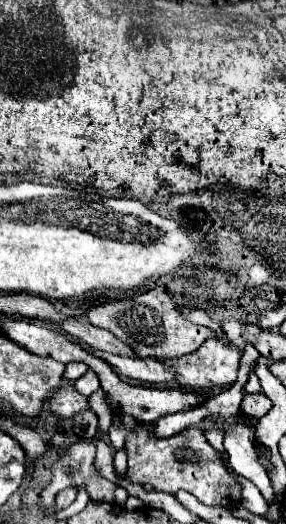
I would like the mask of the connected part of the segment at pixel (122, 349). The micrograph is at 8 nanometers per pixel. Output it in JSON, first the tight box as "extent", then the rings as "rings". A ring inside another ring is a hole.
{"extent":[57,318,137,358],"rings":[[[69,318],[61,324],[57,324],[63,332],[67,332],[69,336],[73,336],[79,342],[85,342],[87,346],[95,348],[95,350],[103,350],[109,354],[117,354],[117,356],[129,356],[129,358],[137,358],[135,352],[131,352],[131,348],[127,348],[127,344],[123,344],[119,338],[115,338],[111,332],[95,328],[91,324],[81,324],[75,318]]]}

